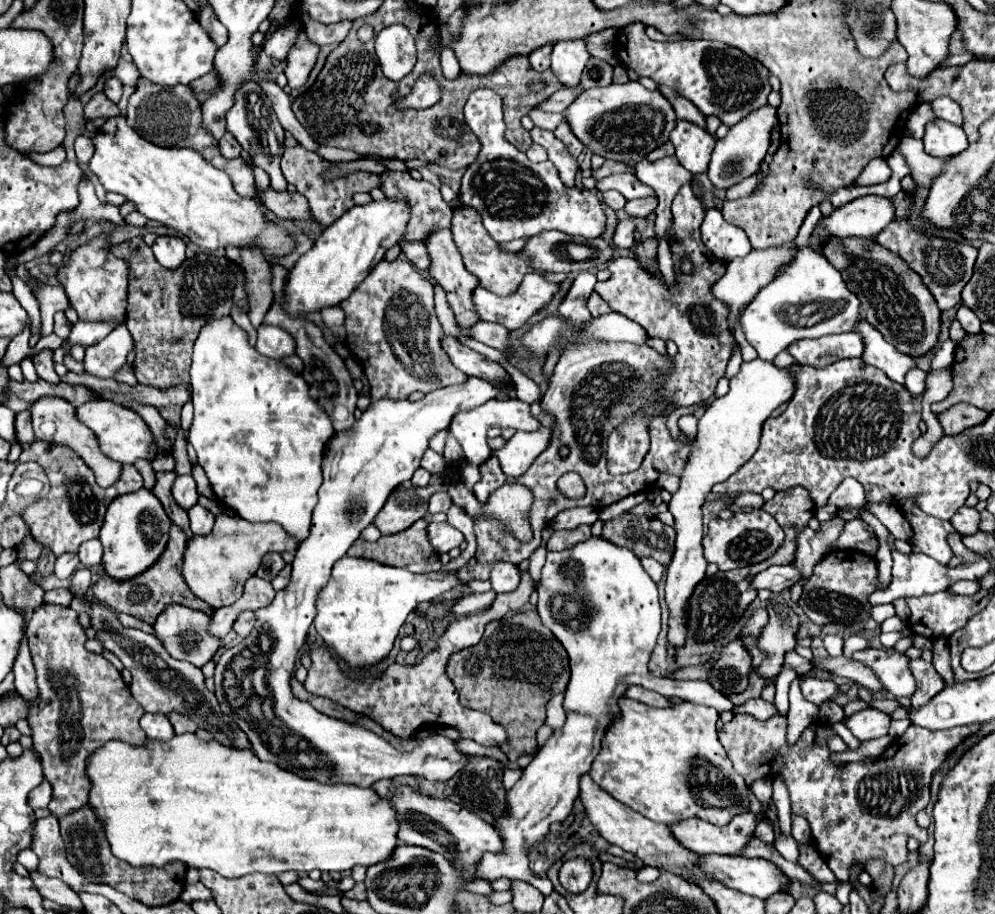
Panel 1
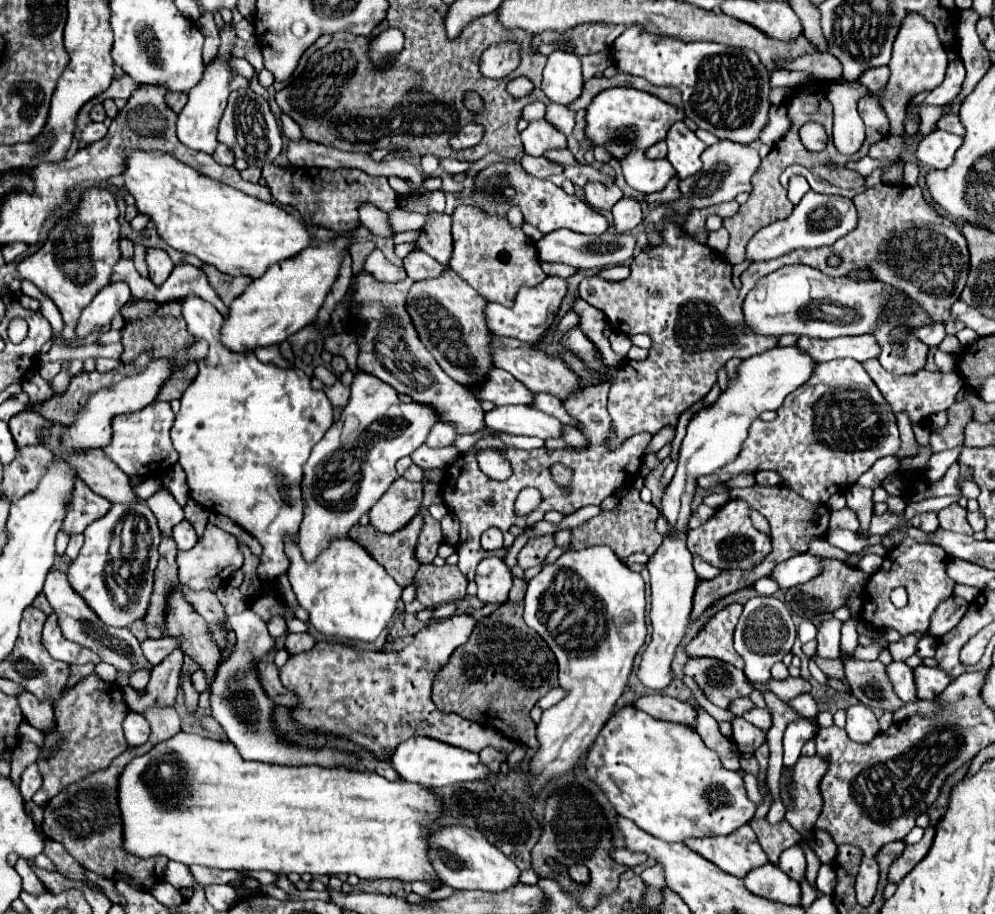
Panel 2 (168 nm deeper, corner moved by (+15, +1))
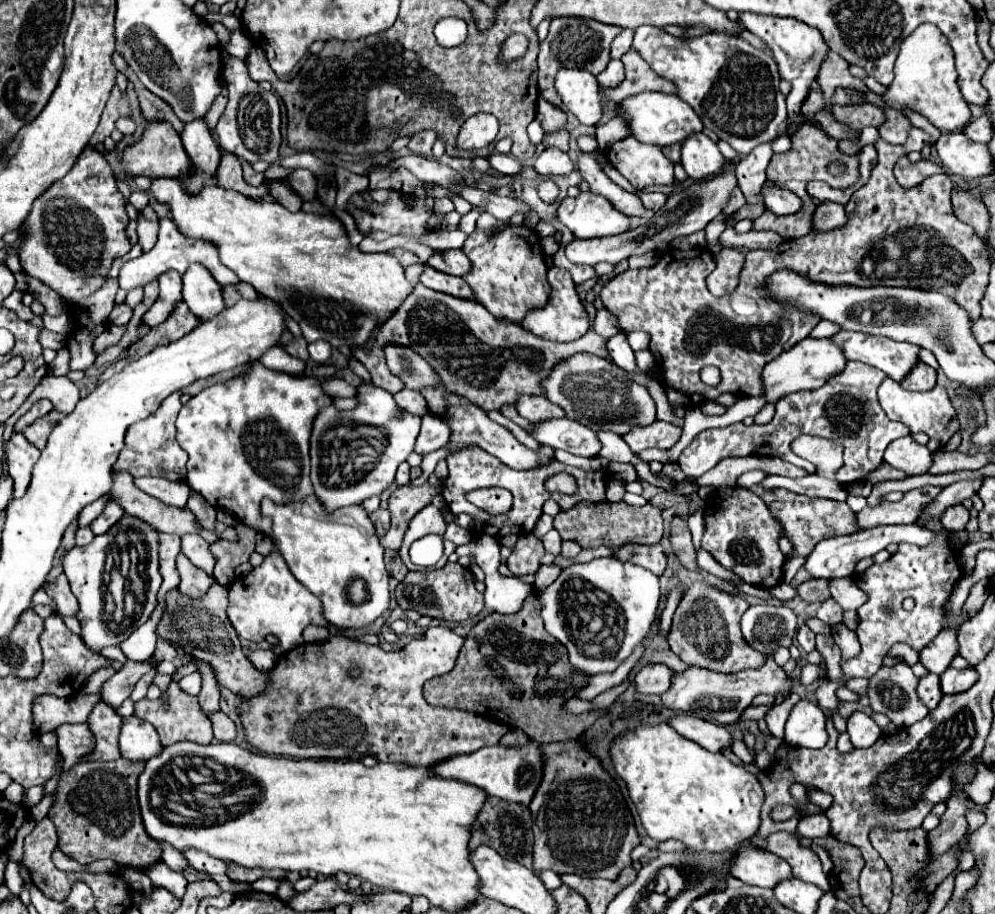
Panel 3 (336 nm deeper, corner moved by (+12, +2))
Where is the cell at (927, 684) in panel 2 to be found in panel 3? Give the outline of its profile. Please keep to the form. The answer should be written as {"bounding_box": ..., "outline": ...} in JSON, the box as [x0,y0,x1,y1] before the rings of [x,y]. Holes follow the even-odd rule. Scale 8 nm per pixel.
{"bounding_box":[940,667,978,695],"outline":[[[948,667],[942,673],[942,677],[940,677],[942,693],[946,693],[946,695],[954,695],[954,693],[968,691],[976,681],[978,681],[978,671],[974,667],[968,667],[968,669]]]}

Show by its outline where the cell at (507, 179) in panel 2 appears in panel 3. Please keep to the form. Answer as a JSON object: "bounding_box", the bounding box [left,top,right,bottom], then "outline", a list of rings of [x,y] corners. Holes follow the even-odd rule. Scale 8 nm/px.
{"bounding_box":[558,193,630,239],"outline":[[[580,193],[578,197],[566,197],[558,209],[558,221],[564,223],[576,237],[594,239],[594,237],[612,237],[626,233],[630,229],[630,219],[622,211],[618,211],[606,197],[598,193]]]}

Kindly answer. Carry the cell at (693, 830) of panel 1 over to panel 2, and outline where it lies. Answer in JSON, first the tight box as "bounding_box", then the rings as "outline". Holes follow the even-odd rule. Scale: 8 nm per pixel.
{"bounding_box":[685,824,769,878],"outline":[[[743,824],[727,836],[687,838],[685,844],[737,878],[743,878],[747,870],[753,870],[753,866],[763,866],[769,862],[749,824]]]}

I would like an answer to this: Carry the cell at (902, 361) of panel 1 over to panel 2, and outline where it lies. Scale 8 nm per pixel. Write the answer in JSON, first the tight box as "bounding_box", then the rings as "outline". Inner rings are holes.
{"bounding_box":[863,358,963,422],"outline":[[[877,358],[865,360],[865,362],[863,362],[863,368],[869,372],[871,380],[877,384],[877,388],[881,390],[881,394],[885,396],[885,400],[891,404],[893,412],[907,410],[911,422],[923,422],[923,420],[929,418],[929,414],[947,410],[947,408],[955,402],[959,390],[963,388],[963,380],[959,378],[957,372],[941,374],[941,372],[919,370],[919,372],[915,372],[915,374],[897,376],[897,374],[889,374],[889,372],[879,364]]]}

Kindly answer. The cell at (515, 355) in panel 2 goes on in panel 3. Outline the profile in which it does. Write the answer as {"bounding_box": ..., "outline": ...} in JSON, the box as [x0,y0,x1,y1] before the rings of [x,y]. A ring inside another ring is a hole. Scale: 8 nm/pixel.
{"bounding_box":[544,353,656,437],"outline":[[[576,353],[574,357],[568,357],[568,361],[562,361],[552,369],[548,379],[544,381],[546,399],[560,405],[568,419],[574,419],[592,431],[614,431],[616,435],[624,437],[636,427],[646,427],[656,421],[656,403],[650,397],[648,389],[640,383],[636,383],[628,371],[620,369],[614,361],[588,355],[588,353]]]}

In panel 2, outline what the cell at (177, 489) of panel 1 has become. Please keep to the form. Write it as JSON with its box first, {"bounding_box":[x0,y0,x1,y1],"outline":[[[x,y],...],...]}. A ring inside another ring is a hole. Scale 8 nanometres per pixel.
{"bounding_box":[147,488,183,536],"outline":[[[159,488],[149,500],[147,506],[153,510],[157,522],[159,522],[159,530],[167,536],[171,536],[171,528],[181,522],[183,516],[183,508],[177,504],[177,500],[173,498],[173,494],[165,488]]]}

